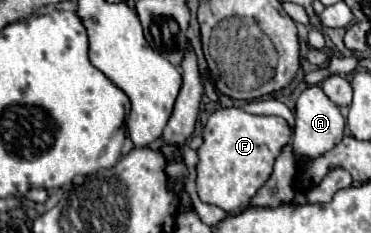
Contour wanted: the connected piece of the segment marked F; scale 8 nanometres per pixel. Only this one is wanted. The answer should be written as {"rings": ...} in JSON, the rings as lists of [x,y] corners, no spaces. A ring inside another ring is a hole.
{"rings":[[[226,107],[218,109],[210,115],[208,123],[204,125],[204,143],[198,149],[198,165],[196,165],[196,191],[200,201],[216,205],[224,209],[226,213],[236,211],[256,195],[256,191],[264,185],[264,181],[272,173],[272,165],[280,149],[286,145],[290,139],[290,129],[282,117],[272,117],[272,115],[250,115],[240,107]]]}

